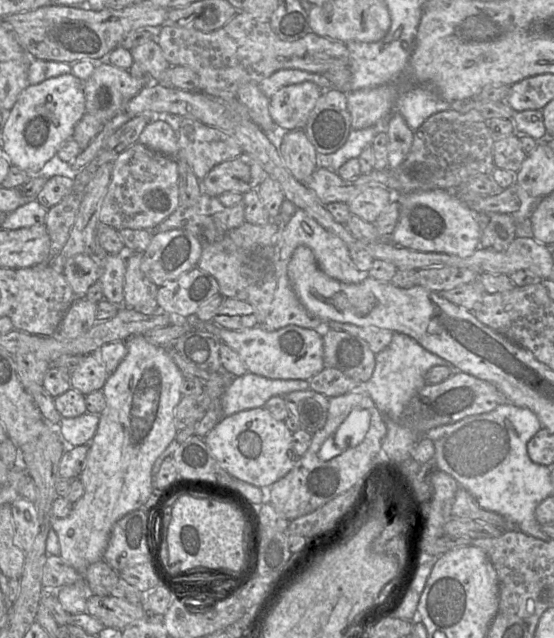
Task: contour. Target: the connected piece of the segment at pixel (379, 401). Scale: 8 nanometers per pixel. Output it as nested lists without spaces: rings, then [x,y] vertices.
[[[394,332],[391,343],[375,355],[373,374],[363,384],[363,390],[383,416],[400,419],[413,397],[427,384],[426,374],[434,366],[451,366],[451,364],[426,350],[412,337]]]

